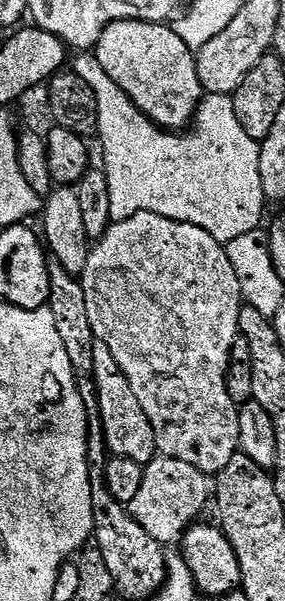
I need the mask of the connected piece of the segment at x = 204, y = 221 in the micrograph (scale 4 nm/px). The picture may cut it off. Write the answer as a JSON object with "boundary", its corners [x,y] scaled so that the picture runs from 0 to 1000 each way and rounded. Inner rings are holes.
{"boundary":[[[284,85],[260,95],[270,97],[260,101],[253,97],[253,120],[270,121],[277,131],[305,138],[305,145],[319,145],[340,166],[347,211],[337,226],[354,228],[354,255],[368,260],[361,286],[389,324],[396,369],[460,364],[460,358],[491,354],[540,354],[586,364],[614,364],[628,371],[712,378],[726,391],[779,404],[839,398],[839,391],[867,391],[867,384],[919,379],[916,359],[930,354],[937,336],[923,318],[923,298],[909,291],[916,243],[905,235],[881,231],[881,225],[867,225],[867,218],[853,218],[853,205],[839,205],[839,191],[825,191],[814,160],[782,155],[730,156],[695,178],[691,193],[677,196],[660,218],[582,218],[547,208],[368,123],[337,87]]]}

